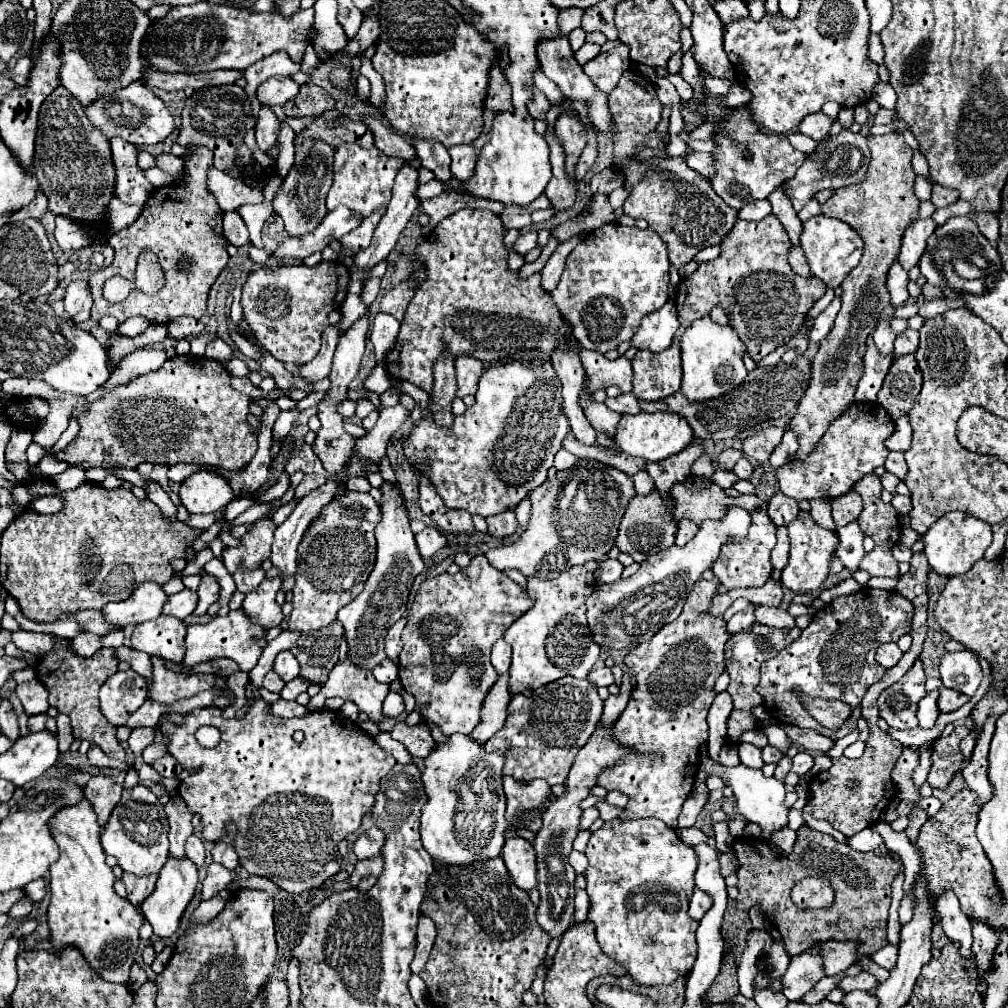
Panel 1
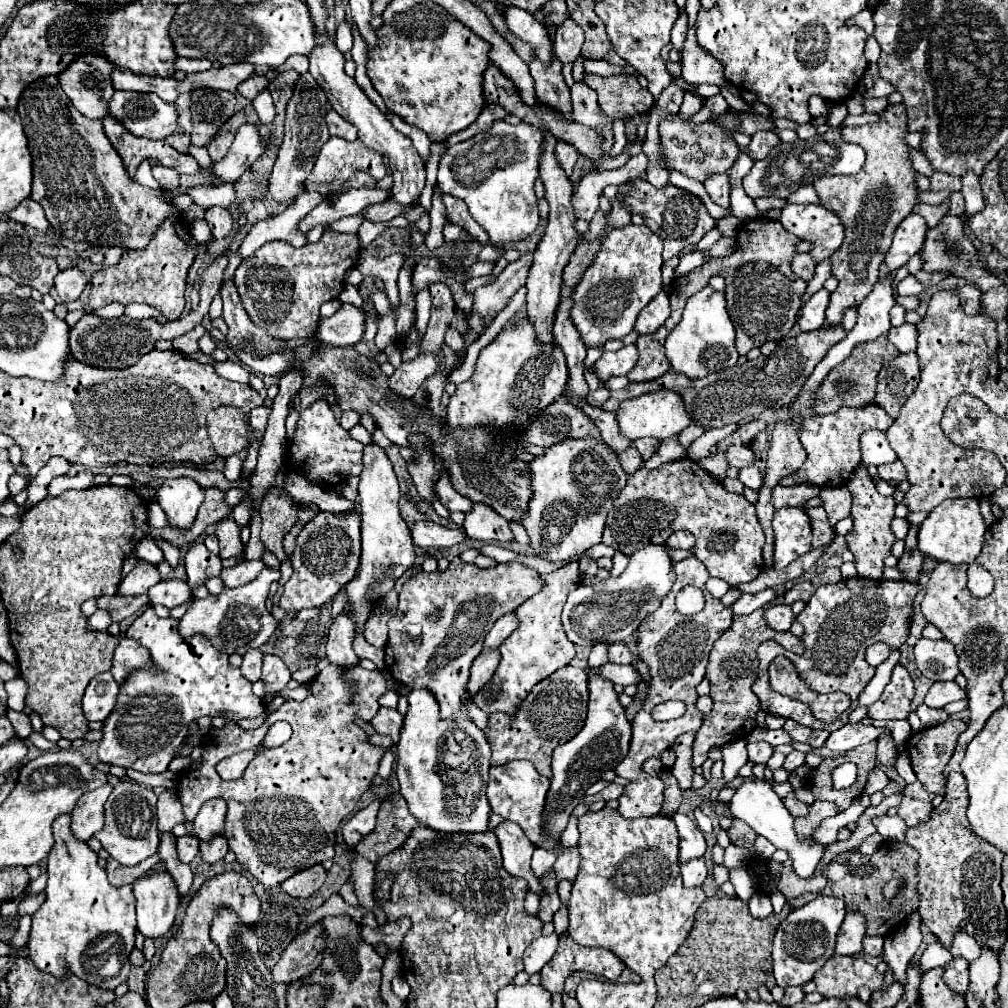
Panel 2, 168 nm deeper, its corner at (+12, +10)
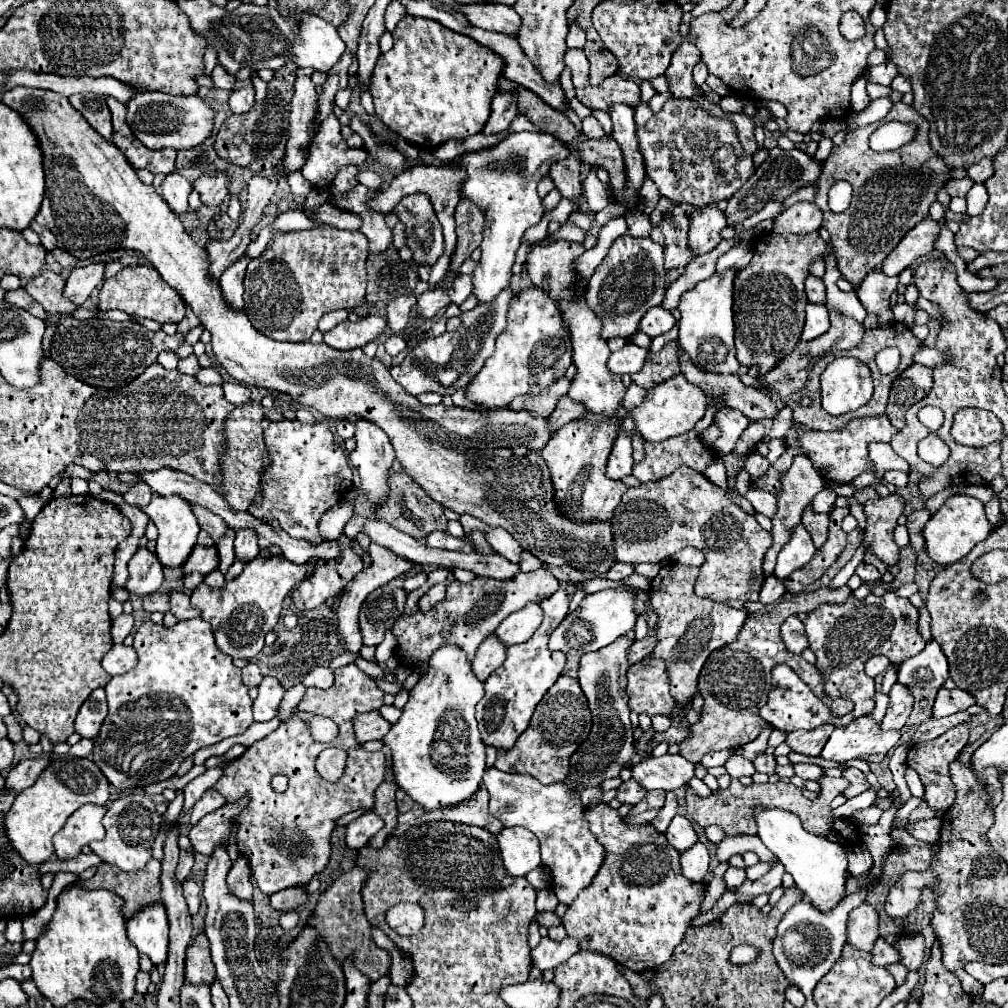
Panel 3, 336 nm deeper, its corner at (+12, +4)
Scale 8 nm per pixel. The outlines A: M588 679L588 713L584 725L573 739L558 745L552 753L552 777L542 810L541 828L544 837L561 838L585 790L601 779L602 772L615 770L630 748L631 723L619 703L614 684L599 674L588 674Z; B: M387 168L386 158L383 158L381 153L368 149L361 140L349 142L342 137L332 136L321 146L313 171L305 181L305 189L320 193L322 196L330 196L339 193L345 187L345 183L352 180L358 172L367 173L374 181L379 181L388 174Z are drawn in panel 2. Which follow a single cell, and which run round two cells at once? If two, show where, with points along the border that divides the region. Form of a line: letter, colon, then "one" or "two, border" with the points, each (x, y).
A: one
B: one

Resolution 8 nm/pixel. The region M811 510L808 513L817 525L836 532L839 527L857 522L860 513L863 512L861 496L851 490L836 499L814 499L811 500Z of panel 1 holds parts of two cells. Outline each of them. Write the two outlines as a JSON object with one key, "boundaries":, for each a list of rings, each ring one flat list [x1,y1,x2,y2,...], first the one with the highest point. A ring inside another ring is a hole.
{"boundaries":[[[854,490,830,500,830,505,832,507,832,520,838,528,857,522,860,513,863,512,861,496]],[[817,498,811,500,810,503,811,510,808,511,808,513,811,514,811,517,813,518,813,520,815,520,817,525,820,525,820,527,823,527,828,531,836,532,836,529,838,529,838,527,832,520,833,517,830,500]]]}

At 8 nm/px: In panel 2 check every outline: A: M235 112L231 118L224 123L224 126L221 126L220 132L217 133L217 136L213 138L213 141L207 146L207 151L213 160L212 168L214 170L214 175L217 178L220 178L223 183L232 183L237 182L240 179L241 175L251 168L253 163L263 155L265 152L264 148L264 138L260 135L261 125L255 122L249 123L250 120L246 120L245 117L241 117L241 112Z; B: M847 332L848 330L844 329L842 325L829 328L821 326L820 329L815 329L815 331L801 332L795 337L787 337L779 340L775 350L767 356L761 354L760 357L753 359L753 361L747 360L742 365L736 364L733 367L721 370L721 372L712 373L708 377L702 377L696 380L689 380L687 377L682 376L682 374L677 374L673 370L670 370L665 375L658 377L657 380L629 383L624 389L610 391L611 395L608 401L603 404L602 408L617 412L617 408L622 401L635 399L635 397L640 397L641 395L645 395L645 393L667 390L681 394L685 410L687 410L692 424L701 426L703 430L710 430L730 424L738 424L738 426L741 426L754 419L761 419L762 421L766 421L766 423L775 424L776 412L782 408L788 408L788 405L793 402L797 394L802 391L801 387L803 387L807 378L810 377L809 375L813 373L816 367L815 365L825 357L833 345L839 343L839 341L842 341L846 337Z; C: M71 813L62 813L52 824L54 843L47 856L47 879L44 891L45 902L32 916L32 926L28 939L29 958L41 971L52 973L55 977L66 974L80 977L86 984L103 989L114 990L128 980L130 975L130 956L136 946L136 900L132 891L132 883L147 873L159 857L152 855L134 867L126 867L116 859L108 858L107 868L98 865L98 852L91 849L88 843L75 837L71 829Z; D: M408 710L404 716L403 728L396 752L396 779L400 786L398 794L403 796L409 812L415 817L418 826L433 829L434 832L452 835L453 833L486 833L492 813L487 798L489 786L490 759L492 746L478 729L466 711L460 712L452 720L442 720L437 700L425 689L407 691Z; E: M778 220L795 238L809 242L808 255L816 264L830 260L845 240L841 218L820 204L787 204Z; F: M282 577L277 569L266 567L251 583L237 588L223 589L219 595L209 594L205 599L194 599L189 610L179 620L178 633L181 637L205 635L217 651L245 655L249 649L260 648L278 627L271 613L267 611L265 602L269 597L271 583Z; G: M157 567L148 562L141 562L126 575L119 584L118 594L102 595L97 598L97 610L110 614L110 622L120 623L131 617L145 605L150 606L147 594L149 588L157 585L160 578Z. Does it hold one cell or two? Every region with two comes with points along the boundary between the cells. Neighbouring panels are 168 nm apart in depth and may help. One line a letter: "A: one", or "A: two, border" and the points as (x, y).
A: two, border (244, 123), (235, 132), (230, 147), (223, 158), (213, 163)
B: one
C: two, border (106, 869), (107, 879), (115, 886), (121, 887), (131, 884)
D: one
E: one
F: one
G: two, border (118, 594), (123, 596), (145, 594)

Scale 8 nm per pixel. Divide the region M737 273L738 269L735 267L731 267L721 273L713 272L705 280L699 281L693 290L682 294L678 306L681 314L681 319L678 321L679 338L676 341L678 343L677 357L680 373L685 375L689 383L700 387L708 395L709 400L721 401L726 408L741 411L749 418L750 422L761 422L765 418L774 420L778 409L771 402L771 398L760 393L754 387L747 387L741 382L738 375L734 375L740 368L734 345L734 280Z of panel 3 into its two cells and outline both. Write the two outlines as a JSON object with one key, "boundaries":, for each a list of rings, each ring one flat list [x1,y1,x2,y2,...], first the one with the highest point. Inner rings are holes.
{"boundaries":[[[735,267,721,273,713,272,693,290,684,292,679,302,681,319,676,343,689,354,693,364,708,373,730,375,740,368,734,345,734,280,737,273]],[[677,347,677,357,680,368,680,373,685,375,685,378,689,380,689,383,693,383,694,386,700,387,709,400,717,400,723,402,726,408,737,409,749,418,750,422,761,422,762,419,773,419,777,416,778,409,775,407,771,398,760,393,758,389,754,387,747,387,741,382,738,375,721,375,718,373,708,373,707,371,697,367,693,364,693,360,689,357,686,351,683,351,681,347]]]}

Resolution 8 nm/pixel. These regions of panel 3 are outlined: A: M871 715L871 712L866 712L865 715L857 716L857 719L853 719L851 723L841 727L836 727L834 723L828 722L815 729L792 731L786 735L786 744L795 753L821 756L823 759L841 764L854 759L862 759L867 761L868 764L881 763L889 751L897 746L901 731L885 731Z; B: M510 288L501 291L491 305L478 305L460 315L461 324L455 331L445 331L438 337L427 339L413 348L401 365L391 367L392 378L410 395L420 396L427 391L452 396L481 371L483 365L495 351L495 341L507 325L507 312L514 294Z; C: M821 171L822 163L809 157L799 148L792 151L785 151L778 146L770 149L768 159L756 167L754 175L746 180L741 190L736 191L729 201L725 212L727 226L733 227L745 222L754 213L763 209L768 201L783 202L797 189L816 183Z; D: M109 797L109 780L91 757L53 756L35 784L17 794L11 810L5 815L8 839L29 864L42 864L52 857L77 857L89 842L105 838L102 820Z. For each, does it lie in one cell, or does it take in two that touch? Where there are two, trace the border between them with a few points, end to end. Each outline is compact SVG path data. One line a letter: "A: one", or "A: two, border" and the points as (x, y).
A: two, border (835, 726), (821, 748), (820, 755)
B: one
C: one
D: two, border (106, 805), (85, 803), (80, 806), (53, 836), (54, 856)

